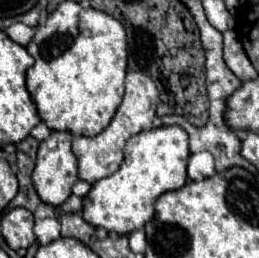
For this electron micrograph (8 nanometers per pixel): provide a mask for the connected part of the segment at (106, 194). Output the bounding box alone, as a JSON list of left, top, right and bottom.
[84,126,190,234]

